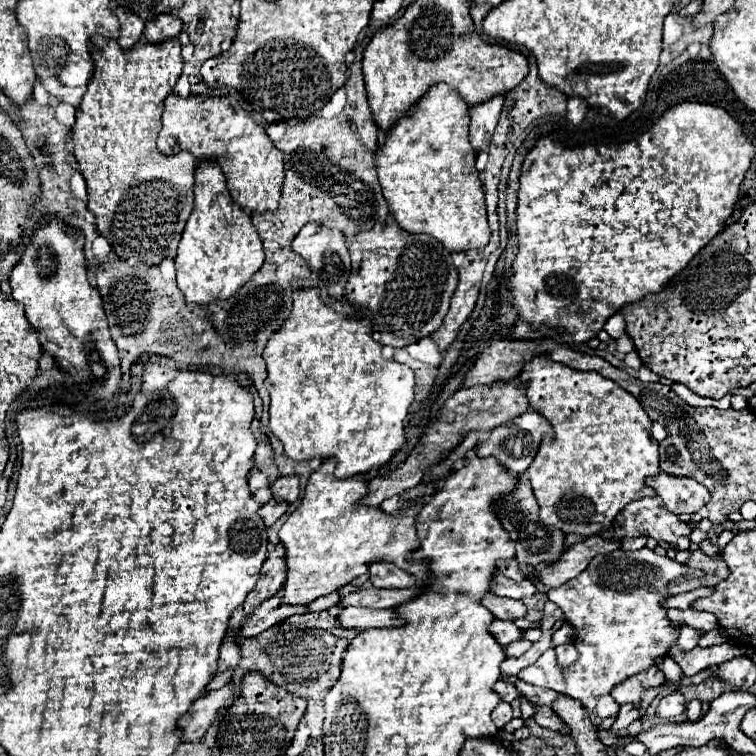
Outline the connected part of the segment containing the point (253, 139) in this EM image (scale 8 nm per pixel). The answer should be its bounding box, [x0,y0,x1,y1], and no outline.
[157,93,283,211]

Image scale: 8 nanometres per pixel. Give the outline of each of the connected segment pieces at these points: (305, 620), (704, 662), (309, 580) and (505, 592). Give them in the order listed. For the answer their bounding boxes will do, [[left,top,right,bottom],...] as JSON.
[[281,611,361,639],[667,643,743,675],[279,457,429,605],[491,573,537,599]]

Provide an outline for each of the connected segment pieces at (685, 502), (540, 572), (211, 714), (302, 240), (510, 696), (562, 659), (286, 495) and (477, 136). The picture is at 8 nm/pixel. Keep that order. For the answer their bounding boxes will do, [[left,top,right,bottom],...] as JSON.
[[647,473,711,515],[531,535,621,587],[177,683,233,741],[293,223,351,299],[493,679,519,703],[555,643,579,667],[273,473,299,503],[471,95,505,151]]

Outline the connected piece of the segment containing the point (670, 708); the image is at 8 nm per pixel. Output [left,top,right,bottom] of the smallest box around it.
[657,691,685,721]

